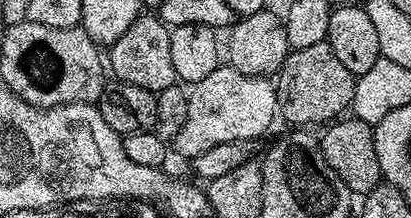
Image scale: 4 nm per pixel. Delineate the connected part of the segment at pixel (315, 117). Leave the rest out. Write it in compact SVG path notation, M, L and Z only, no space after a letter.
M327 41L312 44L310 48L291 50L277 75L278 113L281 115L282 121L284 118L285 121L292 122L290 125L295 128L315 128L311 126L320 125L319 127L322 127L324 124L330 124L352 105L356 79L356 75L351 74L349 68L345 68L345 64L341 64L341 60L337 60L333 48L329 48Z

